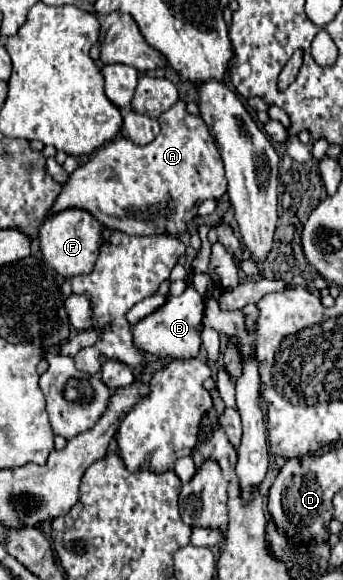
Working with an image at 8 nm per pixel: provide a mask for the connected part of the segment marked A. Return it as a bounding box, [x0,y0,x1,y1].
[46,100,226,236]

